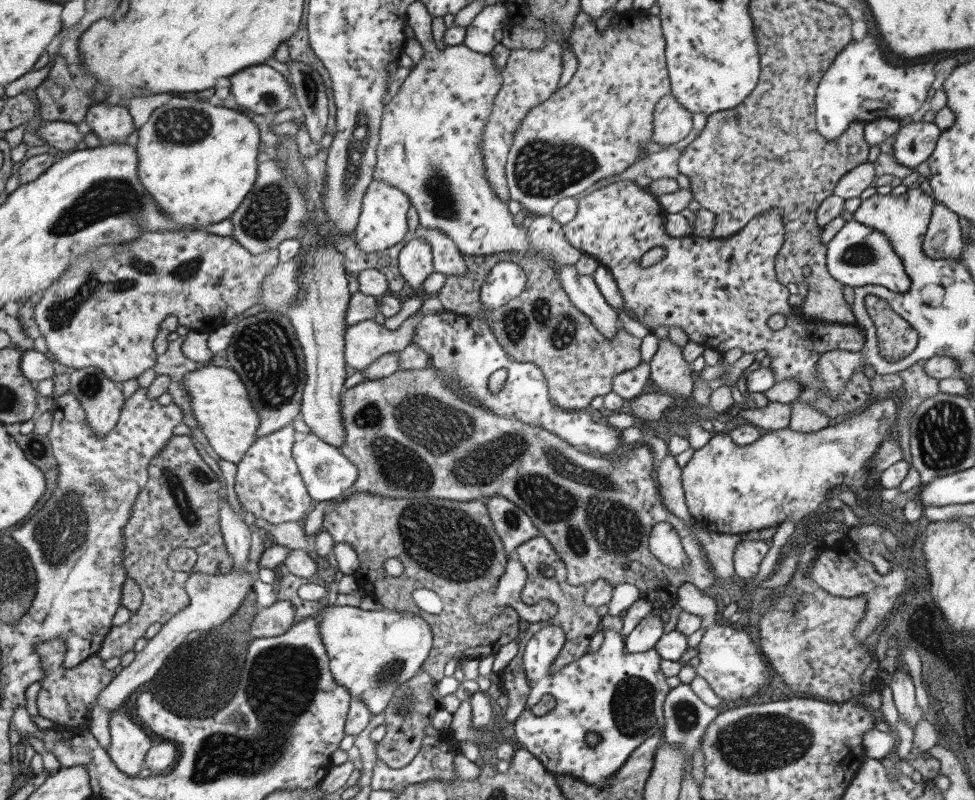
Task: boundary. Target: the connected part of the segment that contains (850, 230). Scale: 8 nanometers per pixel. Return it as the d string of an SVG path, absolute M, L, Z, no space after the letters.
M856 220L846 221L841 230L826 244L826 267L842 285L856 289L869 285L882 286L891 292L905 294L911 289L904 263L894 251L888 237Z

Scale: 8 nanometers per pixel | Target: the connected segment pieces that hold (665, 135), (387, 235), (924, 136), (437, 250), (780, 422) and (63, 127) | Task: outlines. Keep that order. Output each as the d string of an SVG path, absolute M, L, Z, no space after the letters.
M674 93L664 95L654 110L652 120L652 141L658 144L672 145L686 138L694 121L693 112L682 107Z
M373 180L363 196L363 203L355 232L356 245L364 253L384 251L400 243L409 236L406 214L410 210L410 197L400 189L386 183Z
M900 122L900 130L894 134L894 157L898 163L911 169L928 160L941 130L935 122Z
M418 225L410 238L420 237L432 245L433 270L443 275L464 276L466 261L455 242L434 228L424 228Z
M769 402L762 408L745 410L732 406L730 409L732 415L741 415L751 425L770 431L787 428L791 420L791 405L789 403Z
M47 121L46 125L40 125L36 133L40 140L50 144L52 150L67 150L67 153L78 150L83 137L76 124L64 121Z

